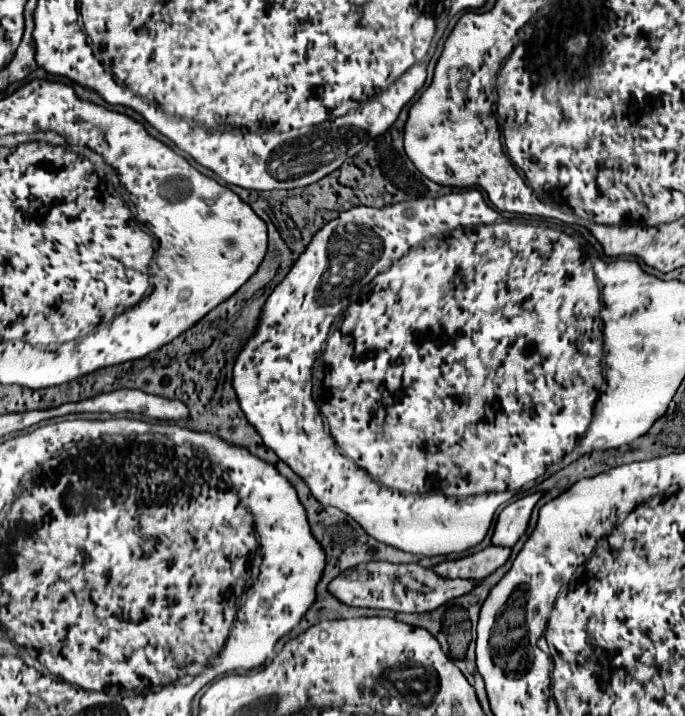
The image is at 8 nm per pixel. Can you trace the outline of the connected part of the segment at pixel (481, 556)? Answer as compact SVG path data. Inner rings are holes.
M489 545L477 553L471 553L459 559L441 561L433 565L431 569L439 573L439 577L445 577L445 579L457 579L457 577L459 579L483 579L491 575L497 567L501 567L509 559L509 553L511 549Z

